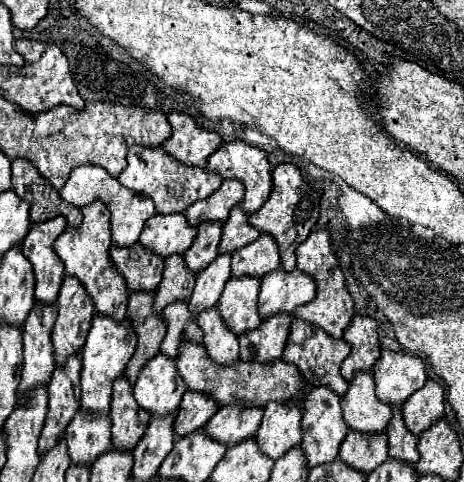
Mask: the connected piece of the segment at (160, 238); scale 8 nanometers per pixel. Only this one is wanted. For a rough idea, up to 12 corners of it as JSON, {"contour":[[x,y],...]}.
{"contour":[[182,213],[154,215],[138,243],[160,257],[182,255],[196,227]]}

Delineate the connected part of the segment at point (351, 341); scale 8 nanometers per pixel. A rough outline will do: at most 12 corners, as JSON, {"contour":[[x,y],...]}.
{"contour":[[356,315],[344,331],[352,353],[342,377],[352,381],[380,357],[378,323]]}

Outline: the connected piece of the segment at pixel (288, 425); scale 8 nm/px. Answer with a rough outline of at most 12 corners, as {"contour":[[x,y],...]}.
{"contour":[[266,405],[258,449],[280,459],[302,441],[302,409]]}

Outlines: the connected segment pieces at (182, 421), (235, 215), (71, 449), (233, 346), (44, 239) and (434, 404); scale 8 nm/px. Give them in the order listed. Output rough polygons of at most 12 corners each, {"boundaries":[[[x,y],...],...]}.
{"boundaries":[[[186,391],[174,419],[174,433],[202,429],[218,407],[204,393]],[[236,205],[222,225],[218,253],[234,253],[260,233]],[[76,413],[66,429],[70,465],[92,465],[112,447],[108,417]],[[212,307],[196,323],[204,333],[208,357],[218,365],[234,365],[238,337],[230,333]],[[64,217],[34,223],[22,253],[36,275],[36,303],[54,305],[64,265],[52,245]],[[428,379],[402,407],[418,437],[444,417],[444,389]]]}

